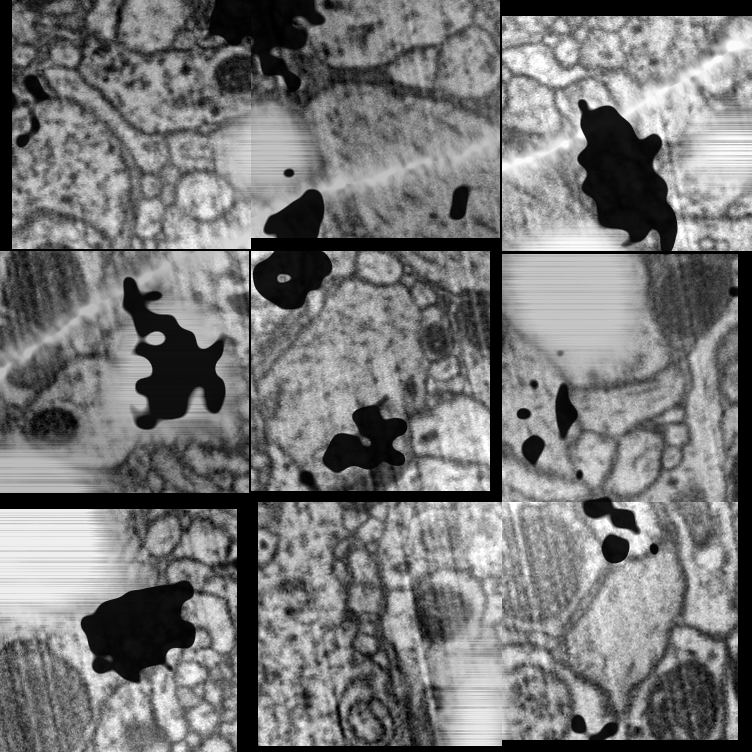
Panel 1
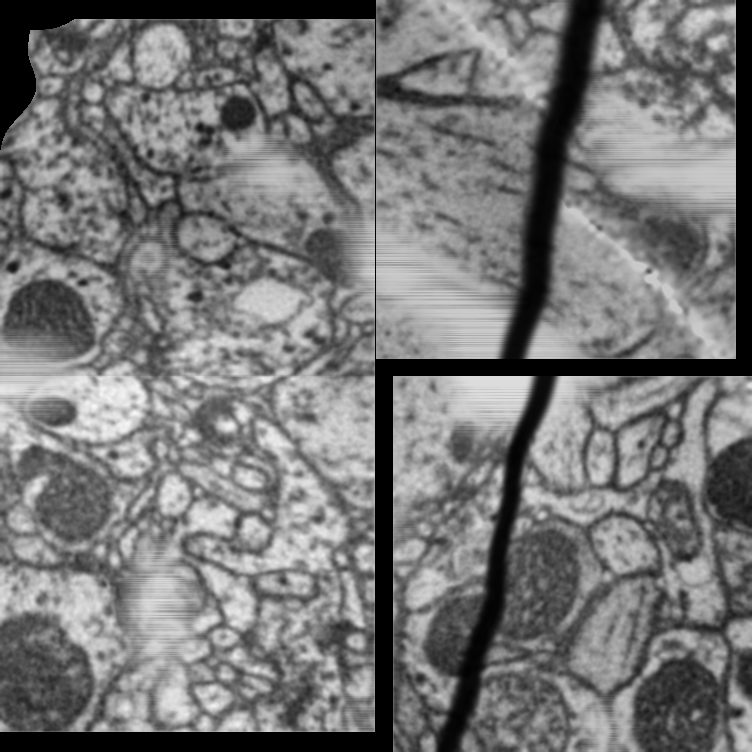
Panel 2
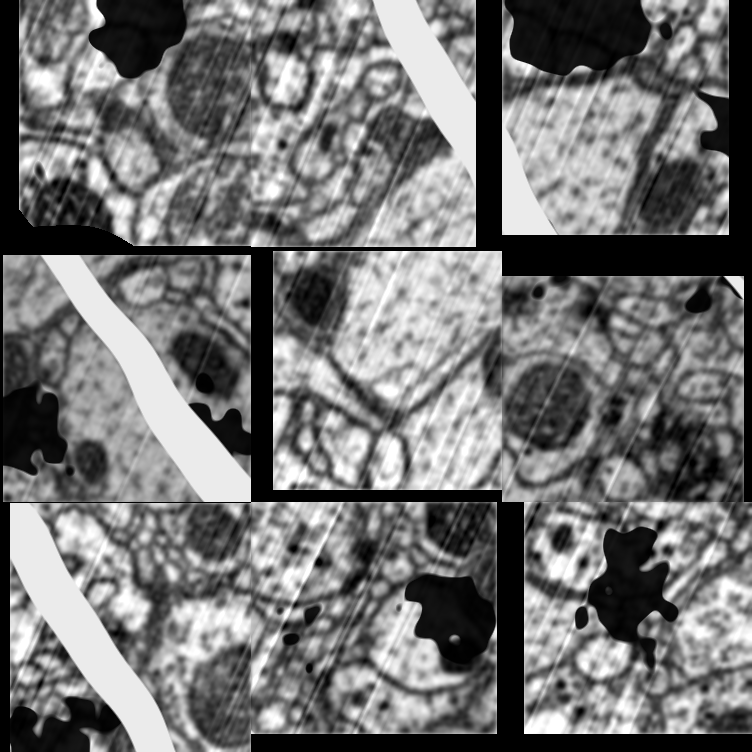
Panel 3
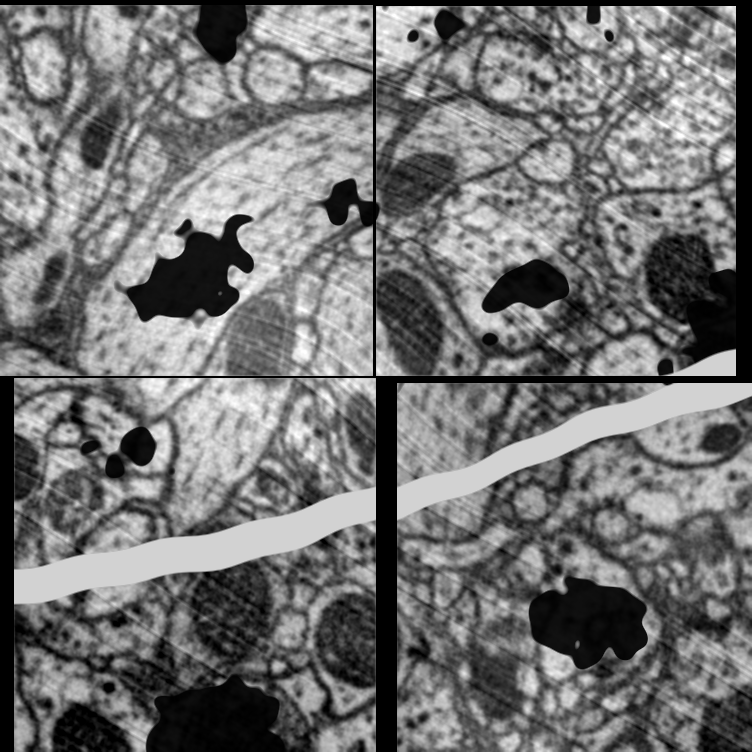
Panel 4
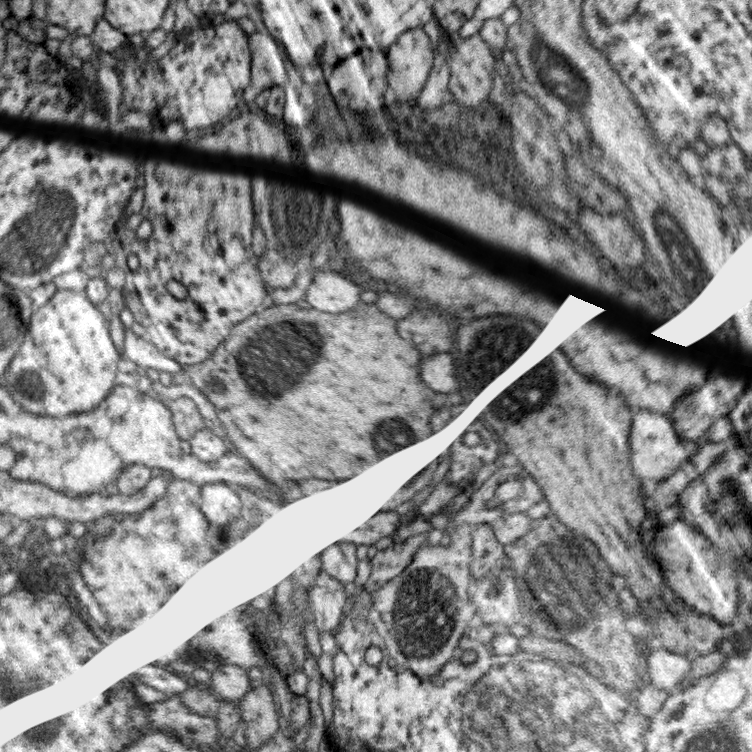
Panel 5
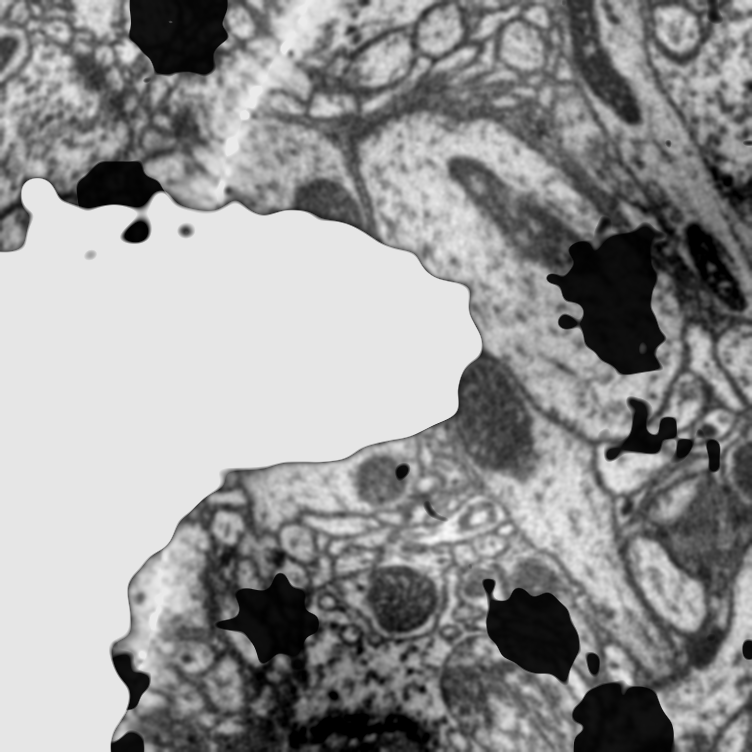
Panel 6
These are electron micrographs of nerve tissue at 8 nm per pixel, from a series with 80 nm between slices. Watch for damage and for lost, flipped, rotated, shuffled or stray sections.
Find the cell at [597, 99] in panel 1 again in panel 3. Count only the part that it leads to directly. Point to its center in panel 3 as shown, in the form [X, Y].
[380, 81]

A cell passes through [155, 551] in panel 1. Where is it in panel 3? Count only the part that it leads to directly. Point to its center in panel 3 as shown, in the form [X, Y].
[117, 508]

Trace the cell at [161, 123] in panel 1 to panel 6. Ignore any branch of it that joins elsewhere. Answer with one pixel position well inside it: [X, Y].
[223, 102]

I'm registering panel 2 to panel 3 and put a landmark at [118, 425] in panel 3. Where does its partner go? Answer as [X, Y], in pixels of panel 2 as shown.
[433, 412]

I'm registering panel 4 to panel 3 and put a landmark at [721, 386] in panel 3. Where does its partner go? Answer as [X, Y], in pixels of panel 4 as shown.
[518, 630]

